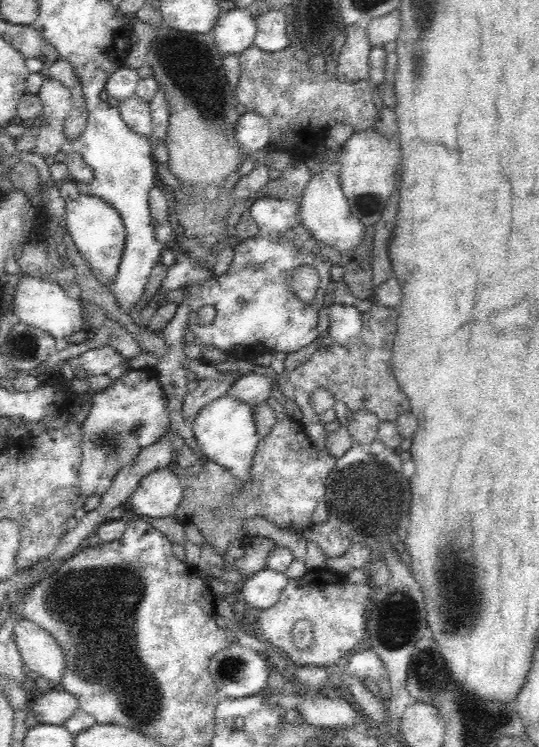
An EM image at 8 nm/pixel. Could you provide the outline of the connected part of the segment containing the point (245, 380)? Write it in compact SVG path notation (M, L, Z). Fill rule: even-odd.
M263 371L245 374L231 384L227 396L232 397L252 407L267 403L272 395L272 379L265 376Z

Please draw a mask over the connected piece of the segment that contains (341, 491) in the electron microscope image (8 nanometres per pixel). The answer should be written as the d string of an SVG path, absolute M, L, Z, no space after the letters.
M354 443L348 451L337 459L335 468L326 479L325 504L329 513L328 521L309 527L307 538L316 542L326 558L341 557L347 548L357 539L365 540L370 534L382 536L384 540L396 540L394 532L404 516L408 516L411 506L411 488L409 478L394 471L382 458L376 458L370 452L369 444Z

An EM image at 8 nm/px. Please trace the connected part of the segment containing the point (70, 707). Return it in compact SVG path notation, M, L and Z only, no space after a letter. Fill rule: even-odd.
M50 688L33 702L33 713L39 724L62 725L79 708L77 698L62 688Z

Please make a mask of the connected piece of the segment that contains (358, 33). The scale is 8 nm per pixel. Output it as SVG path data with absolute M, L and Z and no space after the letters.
M364 23L344 28L345 43L338 56L335 77L341 81L356 82L369 80L369 52L372 45L366 36Z

